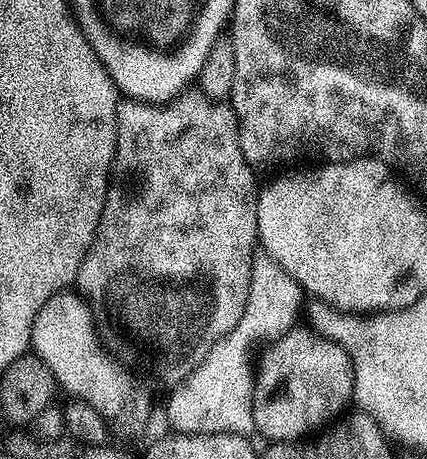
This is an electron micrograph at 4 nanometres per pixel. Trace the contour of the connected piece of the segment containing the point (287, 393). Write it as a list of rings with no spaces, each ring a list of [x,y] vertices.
[[[294,327],[287,331],[287,335],[272,342],[268,348],[269,351],[262,359],[260,356],[253,382],[255,427],[266,442],[299,441],[308,438],[336,422],[350,408],[348,405],[353,401],[353,364],[343,347],[319,335],[314,329]]]

